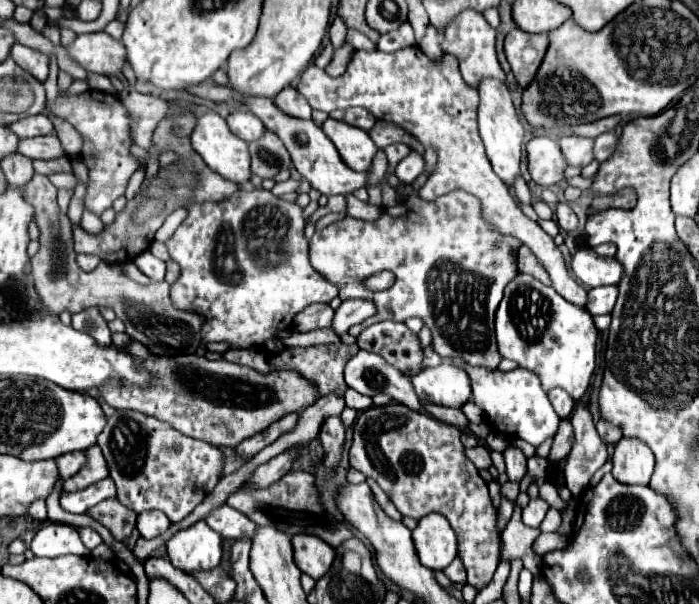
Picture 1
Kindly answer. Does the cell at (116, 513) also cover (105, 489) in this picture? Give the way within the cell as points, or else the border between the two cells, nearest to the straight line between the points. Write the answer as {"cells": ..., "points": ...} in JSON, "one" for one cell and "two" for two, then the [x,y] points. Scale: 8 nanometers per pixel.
{"cells":"two","points":[[86,514],[97,503],[102,503],[116,496]]}

